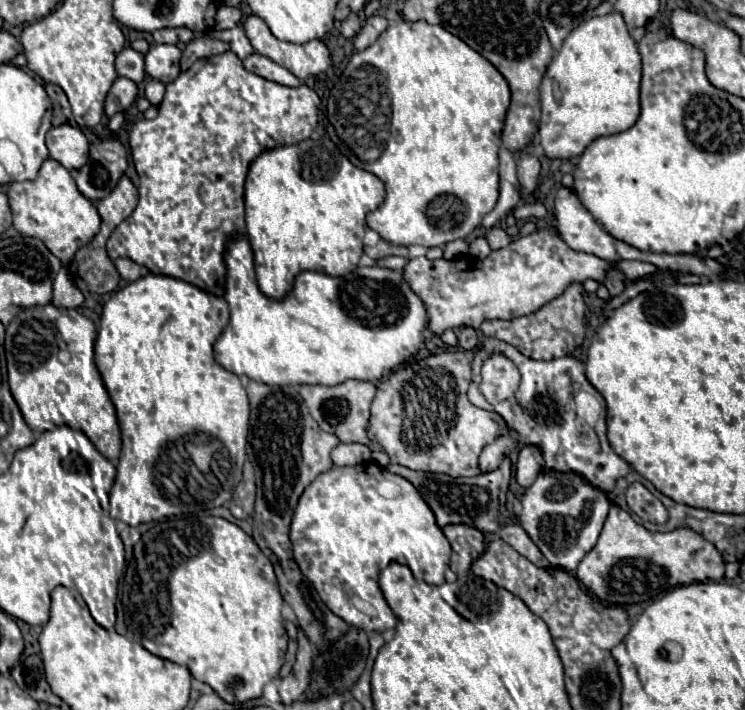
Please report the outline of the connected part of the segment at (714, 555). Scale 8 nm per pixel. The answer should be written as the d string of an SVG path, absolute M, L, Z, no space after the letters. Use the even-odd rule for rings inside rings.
M612 504L598 544L578 564L576 578L600 600L626 606L646 602L646 598L660 598L670 590L670 586L722 580L724 566L718 548L692 528L648 532L644 526L636 524L626 510Z

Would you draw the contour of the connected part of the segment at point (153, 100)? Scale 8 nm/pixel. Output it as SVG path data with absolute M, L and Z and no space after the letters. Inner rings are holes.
M150 80L148 84L146 84L146 98L148 98L148 102L152 104L152 106L158 106L160 102L162 102L162 98L164 98L164 84L160 84L158 80Z

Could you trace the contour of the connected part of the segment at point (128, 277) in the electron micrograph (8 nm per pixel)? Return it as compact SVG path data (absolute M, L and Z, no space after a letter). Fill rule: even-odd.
M120 258L120 260L116 260L114 264L116 264L116 270L120 272L120 276L122 276L126 282L134 282L134 280L138 280L138 278L144 276L142 266L136 264L136 262L132 262L132 260L128 260L128 258Z

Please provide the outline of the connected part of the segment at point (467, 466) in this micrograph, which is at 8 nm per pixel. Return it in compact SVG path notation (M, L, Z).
M458 350L458 352L442 352L430 356L420 362L412 362L400 366L392 372L386 380L378 384L376 398L370 408L370 424L368 424L368 438L378 442L386 454L390 456L392 464L402 464L410 470L418 472L434 472L434 474L448 474L452 478L460 476L478 476L478 456L484 446L492 444L500 438L508 428L504 420L496 412L488 412L476 408L468 400L468 388L472 382L472 360L476 350Z

